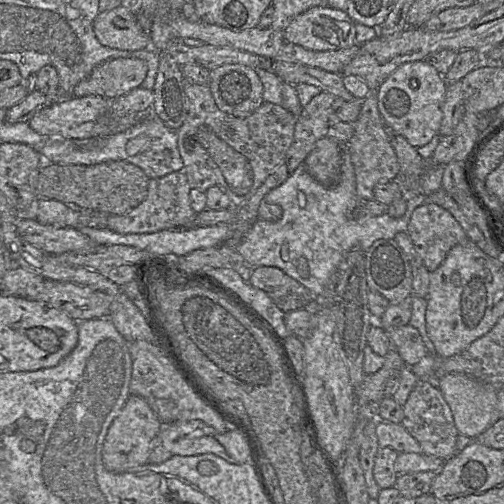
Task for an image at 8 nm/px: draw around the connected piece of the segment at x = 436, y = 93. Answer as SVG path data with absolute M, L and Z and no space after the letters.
M419 60L403 63L377 89L378 109L384 123L402 135L414 148L426 145L439 132L443 118L446 86L447 83L444 77L425 61Z

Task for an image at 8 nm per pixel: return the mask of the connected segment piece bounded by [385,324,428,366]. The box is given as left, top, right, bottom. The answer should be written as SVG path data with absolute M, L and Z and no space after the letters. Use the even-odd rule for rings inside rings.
M408 324L385 332L406 366L413 366L428 355L419 331L413 326Z

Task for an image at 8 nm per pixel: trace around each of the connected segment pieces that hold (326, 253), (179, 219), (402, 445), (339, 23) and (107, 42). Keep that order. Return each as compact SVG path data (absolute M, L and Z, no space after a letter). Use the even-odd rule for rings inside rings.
M345 145L340 180L335 187L324 187L307 172L304 164L300 165L284 183L263 198L265 202L282 208L281 219L275 222L257 219L253 223L236 247L241 260L234 264L233 269L248 282L257 267L276 267L307 288L314 297L323 297L330 291L330 279L349 251L366 252L375 241L394 239L397 233L406 232L413 211L426 202L426 196L420 192L407 194L407 209L402 217L393 218L384 213L370 217L365 223L357 223L352 211L361 200L355 188L354 168ZM300 257L305 257L308 262L308 278L298 273L297 262Z
M184 171L151 179L146 198L136 208L121 216L109 215L105 227L120 234L154 233L161 230L184 229L194 226L196 214L190 205L191 187Z
M378 420L376 436L380 448L389 447L398 453L423 453L419 443L408 433L402 424Z
M319 5L297 15L283 32L287 41L306 49L341 50L356 44L355 24L345 12Z
M123 6L98 13L93 22L94 34L103 46L136 51L150 48L149 35L131 11Z

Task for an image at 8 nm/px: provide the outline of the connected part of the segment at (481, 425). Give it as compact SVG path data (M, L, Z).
M451 373L439 379L439 390L451 409L455 427L460 435L474 440L499 420L496 409L498 391L490 384L481 383L465 374Z

